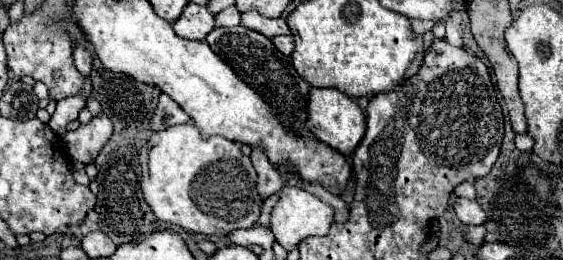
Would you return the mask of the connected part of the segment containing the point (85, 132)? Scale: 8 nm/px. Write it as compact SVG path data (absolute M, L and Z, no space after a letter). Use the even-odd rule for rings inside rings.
M107 114L93 116L87 124L81 124L77 130L67 132L63 136L67 154L83 164L89 164L97 158L99 150L107 144L113 134L113 124L109 122Z

